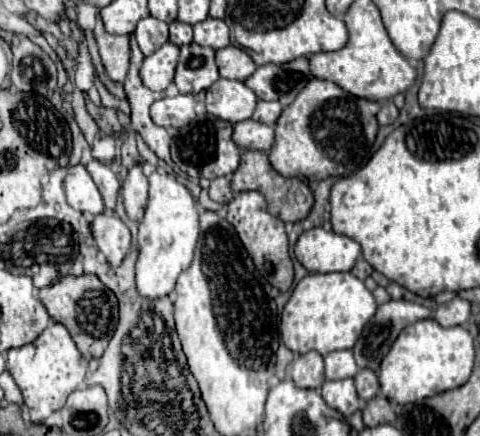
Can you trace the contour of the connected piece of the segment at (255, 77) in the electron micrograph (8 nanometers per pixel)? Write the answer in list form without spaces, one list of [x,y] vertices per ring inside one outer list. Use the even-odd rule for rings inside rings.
[[[296,58],[280,66],[258,66],[256,72],[246,80],[246,86],[252,88],[260,100],[276,100],[282,106],[288,106],[310,80],[312,72],[308,58]]]

